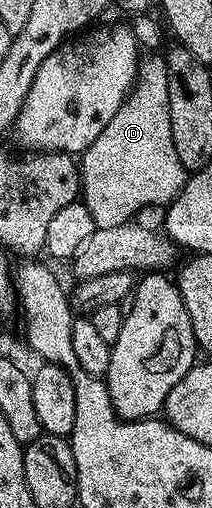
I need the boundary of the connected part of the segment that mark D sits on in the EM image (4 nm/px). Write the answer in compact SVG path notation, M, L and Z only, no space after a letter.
M161 52L150 53L138 62L138 80L126 101L112 115L108 127L96 135L96 143L89 145L80 157L80 200L92 211L92 219L99 229L120 227L133 222L142 207L148 204L169 205L182 190L188 174L172 147L172 123L168 115L168 75L166 59Z

